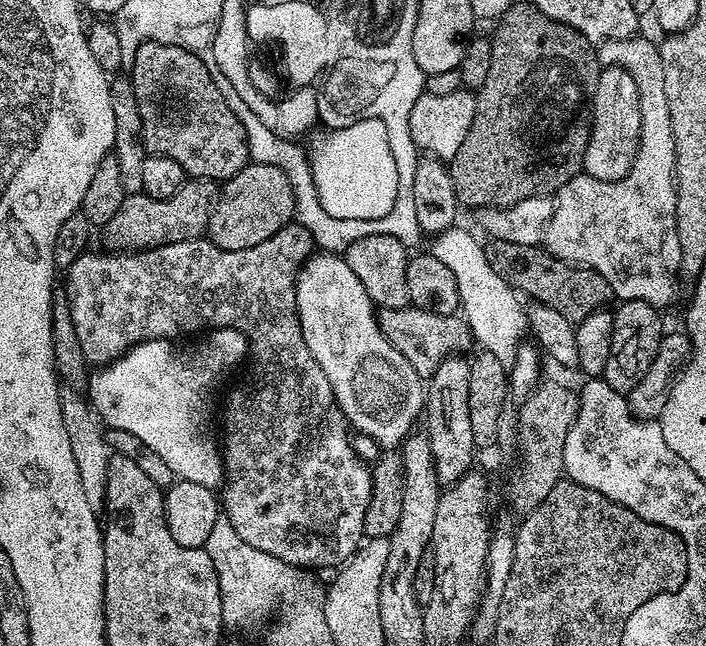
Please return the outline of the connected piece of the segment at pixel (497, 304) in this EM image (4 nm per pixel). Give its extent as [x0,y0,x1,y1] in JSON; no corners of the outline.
[430,226,526,366]

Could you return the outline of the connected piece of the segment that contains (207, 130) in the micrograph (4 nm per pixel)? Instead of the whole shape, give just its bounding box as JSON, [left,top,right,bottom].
[130,40,250,182]

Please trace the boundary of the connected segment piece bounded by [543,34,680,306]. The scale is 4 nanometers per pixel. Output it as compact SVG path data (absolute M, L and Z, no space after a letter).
M643 34L604 40L596 48L601 65L625 68L638 86L640 107L640 145L628 173L620 180L599 180L587 174L570 178L555 193L552 217L544 231L543 243L552 255L568 264L592 268L610 286L617 301L641 300L663 306L676 296L676 276L680 272L680 243L676 229L676 155L674 129L670 123L670 106L666 103L666 81L662 75L659 47Z

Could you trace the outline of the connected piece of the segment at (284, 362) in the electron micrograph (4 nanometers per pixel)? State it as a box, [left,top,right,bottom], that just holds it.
[66,222,372,569]

